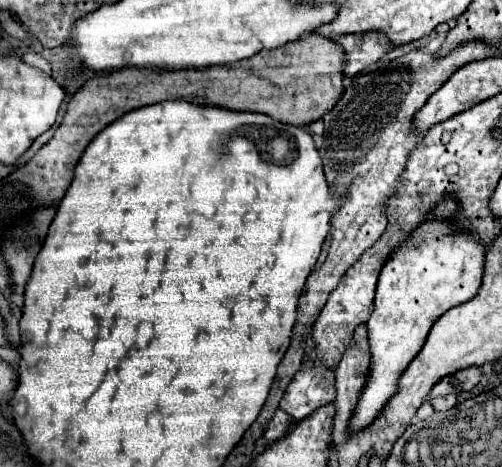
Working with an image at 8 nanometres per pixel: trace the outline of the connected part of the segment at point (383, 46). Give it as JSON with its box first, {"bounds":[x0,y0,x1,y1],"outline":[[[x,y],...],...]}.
{"bounds":[335,31,395,75],"outline":[[[365,31],[365,33],[351,33],[341,35],[335,39],[347,53],[347,63],[343,73],[345,75],[357,75],[365,67],[377,63],[385,53],[389,53],[395,45],[387,39],[383,31]]]}

